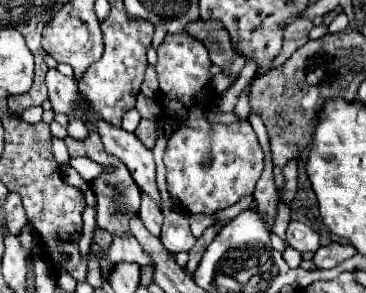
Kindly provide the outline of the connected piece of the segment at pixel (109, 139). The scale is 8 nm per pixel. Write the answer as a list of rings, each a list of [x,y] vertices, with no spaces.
[[[99,117],[93,123],[99,127],[99,135],[105,149],[129,167],[141,191],[145,191],[145,195],[149,195],[161,209],[161,195],[155,183],[155,161],[151,149],[147,149],[133,133],[113,127]]]

